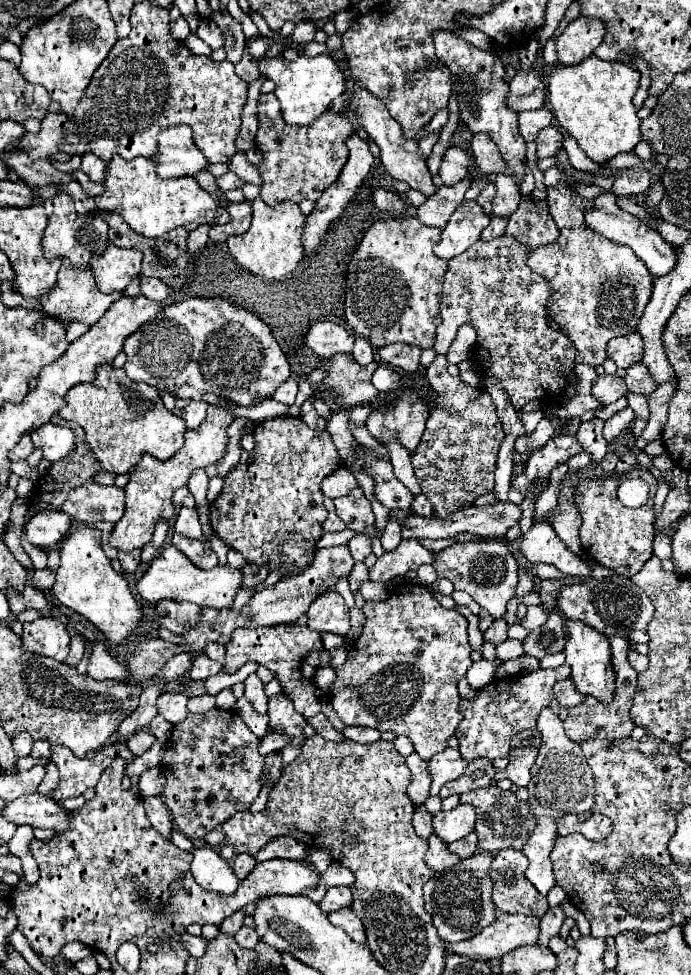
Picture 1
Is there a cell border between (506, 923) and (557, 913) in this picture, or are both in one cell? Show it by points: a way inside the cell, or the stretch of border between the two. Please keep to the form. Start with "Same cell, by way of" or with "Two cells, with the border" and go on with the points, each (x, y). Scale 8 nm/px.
Two cells, with the border (536, 943), (536, 941), (539, 941), (541, 918)

